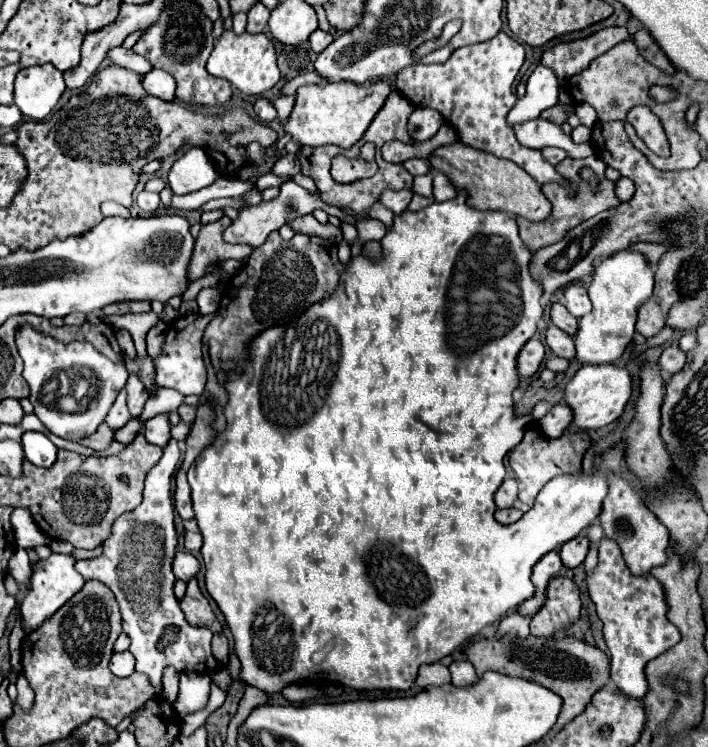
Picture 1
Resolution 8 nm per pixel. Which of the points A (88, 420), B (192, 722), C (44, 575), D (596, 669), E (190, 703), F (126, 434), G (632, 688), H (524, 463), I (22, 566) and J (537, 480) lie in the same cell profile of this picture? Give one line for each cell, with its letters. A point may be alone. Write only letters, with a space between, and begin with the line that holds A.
A
B
C
D
E
F
G
H J
I

